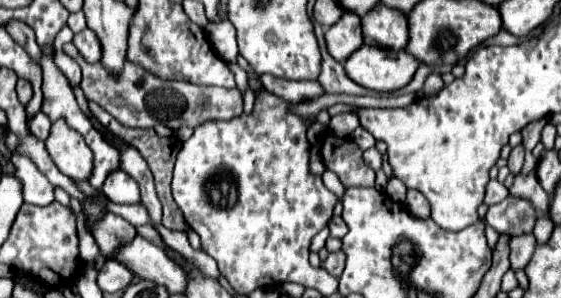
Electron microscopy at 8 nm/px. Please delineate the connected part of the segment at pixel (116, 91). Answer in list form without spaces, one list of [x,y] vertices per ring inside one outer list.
[[[69,42],[63,46],[63,52],[71,56],[83,72],[81,90],[87,98],[87,102],[95,102],[105,108],[117,122],[129,128],[153,128],[155,124],[165,124],[171,130],[183,128],[183,126],[199,126],[205,120],[233,120],[235,116],[243,114],[243,96],[237,88],[225,90],[217,86],[195,86],[189,82],[167,82],[159,80],[157,76],[145,72],[143,68],[125,62],[123,76],[115,80],[99,62],[89,64],[85,62],[75,46]]]

